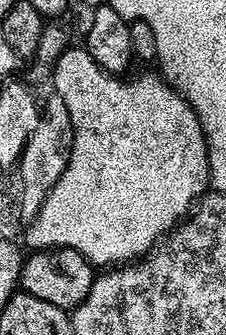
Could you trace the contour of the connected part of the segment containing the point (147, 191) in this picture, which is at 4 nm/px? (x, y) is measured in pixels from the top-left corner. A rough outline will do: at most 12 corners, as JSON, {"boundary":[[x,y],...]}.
{"boundary":[[58,57],[72,123],[29,252],[147,255],[209,190],[208,142],[159,74]]}

